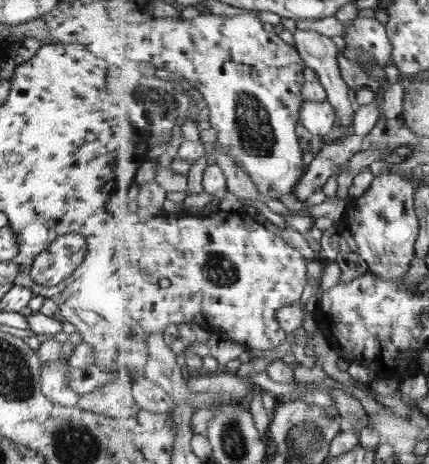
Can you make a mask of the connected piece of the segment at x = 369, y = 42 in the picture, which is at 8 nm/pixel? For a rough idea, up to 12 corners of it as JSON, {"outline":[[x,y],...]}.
{"outline":[[356,16],[346,22],[349,49],[369,51],[382,68],[394,63],[387,26]]}

